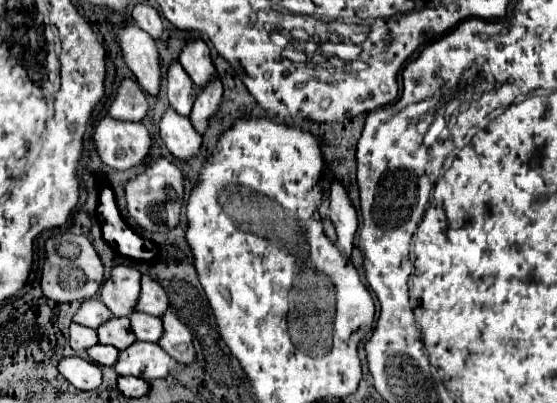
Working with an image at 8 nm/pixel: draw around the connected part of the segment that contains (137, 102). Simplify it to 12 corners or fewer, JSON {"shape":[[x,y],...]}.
{"shape":[[122,78],[108,112],[140,122],[148,112],[144,90]]}

